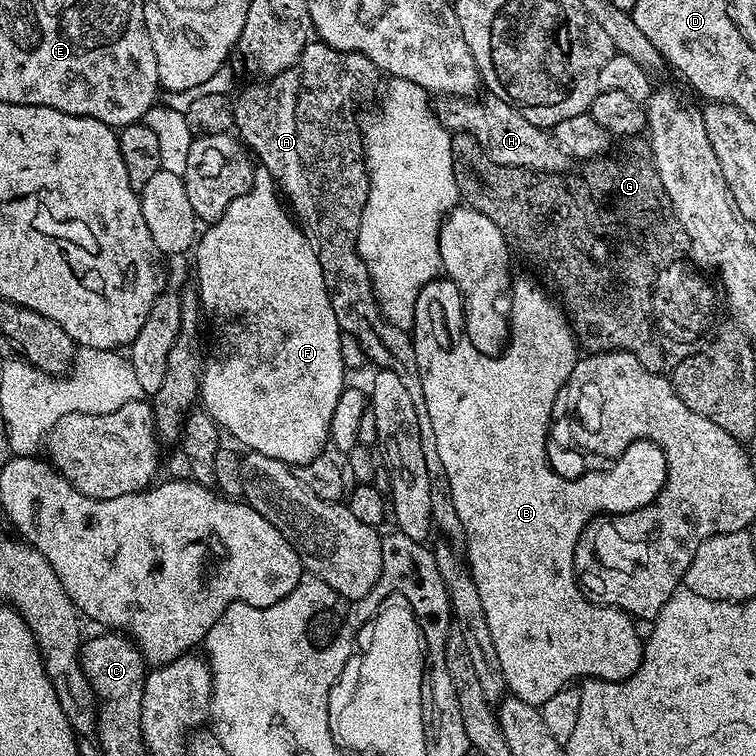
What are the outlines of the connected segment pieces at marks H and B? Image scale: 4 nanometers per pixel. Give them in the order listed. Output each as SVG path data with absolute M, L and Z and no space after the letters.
M486 92L483 93L482 98L478 98L479 96L454 96L454 95L441 95L437 100L439 102L436 102L436 110L437 113L441 119L441 123L444 124L446 128L448 128L449 131L452 132L459 132L462 134L469 134L468 131L474 136L472 137L479 145L483 146L485 155L487 156L487 159L492 160L495 164L498 165L516 165L519 168L532 168L536 170L537 172L561 172L565 171L570 163L569 156L566 155L559 147L555 145L555 143L552 143L551 141L546 142L546 136L548 136L547 129L538 127L537 124L529 122L529 120L515 107L513 107L512 104L508 104L504 99L498 98L496 95Z
M437 278L431 280L426 286L422 286L422 290L418 294L418 302L414 306L414 322L410 329L410 335L412 337L412 345L414 346L414 358L416 359L416 365L420 371L420 381L422 382L422 394L426 398L426 414L430 418L430 426L434 426L434 442L438 445L438 455L442 457L442 467L446 469L446 478L450 482L450 494L454 498L454 510L458 514L458 522L462 522L462 530L466 534L466 546L468 551L466 553L466 564L470 569L473 582L477 584L478 595L482 600L482 609L485 611L486 623L490 628L490 636L493 639L494 650L497 651L498 661L501 662L501 670L504 675L505 682L507 684L507 691L511 695L522 698L522 702L530 702L537 706L544 704L546 698L552 697L554 694L558 694L558 690L569 687L573 682L583 681L585 678L595 678L597 680L625 680L630 678L638 670L638 666L642 662L644 657L644 645L642 643L642 636L636 633L636 627L638 627L637 621L633 617L629 616L627 612L620 611L619 608L610 608L606 604L596 604L593 600L588 599L583 592L580 591L580 585L576 583L576 544L580 541L580 535L584 533L584 527L588 525L588 521L594 519L596 516L603 516L605 514L615 514L618 512L633 512L638 510L642 506L646 506L652 500L657 499L663 493L664 483L668 477L668 467L666 466L666 454L664 449L659 448L659 446L652 440L639 440L634 442L627 450L623 452L622 455L615 457L614 462L609 466L605 472L591 472L591 470L585 471L580 477L576 477L573 480L567 480L566 478L559 477L558 474L551 469L548 464L547 458L547 448L550 441L550 435L548 435L548 423L552 420L552 412L554 416L554 409L557 407L560 392L564 388L564 383L570 378L570 374L574 370L576 361L578 359L578 345L576 342L575 335L572 331L571 324L568 323L567 315L559 303L555 299L552 300L535 284L532 280L520 280L517 279L515 283L511 285L510 288L510 307L508 310L508 338L506 341L506 347L499 354L485 354L479 352L476 347L470 342L468 333L464 330L464 298L460 295L458 286L453 282L453 280L447 278Z

